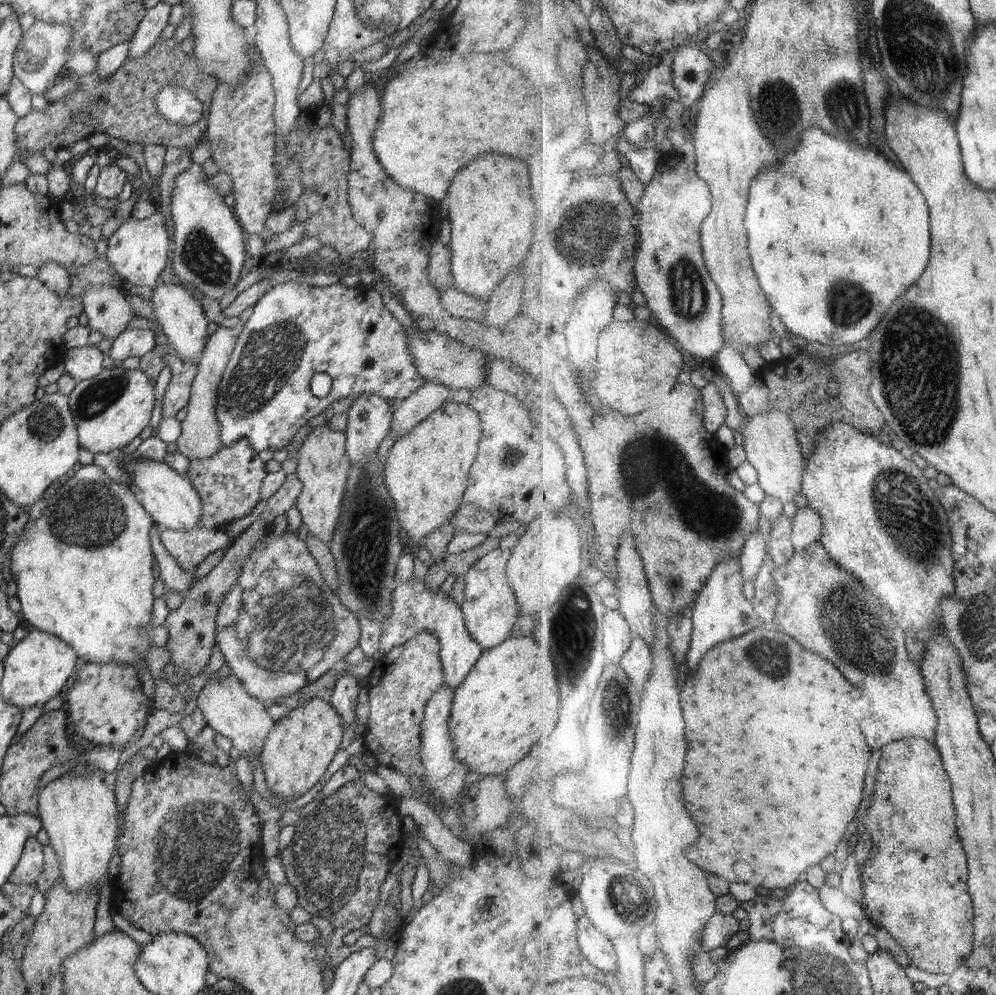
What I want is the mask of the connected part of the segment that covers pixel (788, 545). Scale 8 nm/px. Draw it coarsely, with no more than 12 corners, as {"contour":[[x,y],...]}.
{"contour":[[782,514],[772,522],[769,552],[784,568],[797,550],[793,520]]}

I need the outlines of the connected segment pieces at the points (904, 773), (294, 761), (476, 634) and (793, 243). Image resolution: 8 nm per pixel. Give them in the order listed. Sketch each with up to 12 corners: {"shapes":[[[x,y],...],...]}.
{"shapes":[[[884,748],[862,904],[913,967],[974,954],[941,751]],[[316,699],[275,722],[269,790],[310,791],[339,751],[342,716]],[[508,547],[464,574],[460,609],[483,651],[521,614],[506,576]],[[808,130],[752,186],[788,331],[858,344],[932,258],[878,148]]]}

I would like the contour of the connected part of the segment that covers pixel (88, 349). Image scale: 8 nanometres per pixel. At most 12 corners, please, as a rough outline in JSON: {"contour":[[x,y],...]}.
{"contour":[[88,345],[69,349],[63,364],[80,383],[104,369],[103,353]]}

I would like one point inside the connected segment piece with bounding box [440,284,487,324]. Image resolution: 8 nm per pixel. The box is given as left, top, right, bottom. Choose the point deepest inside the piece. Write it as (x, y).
(457, 303)

